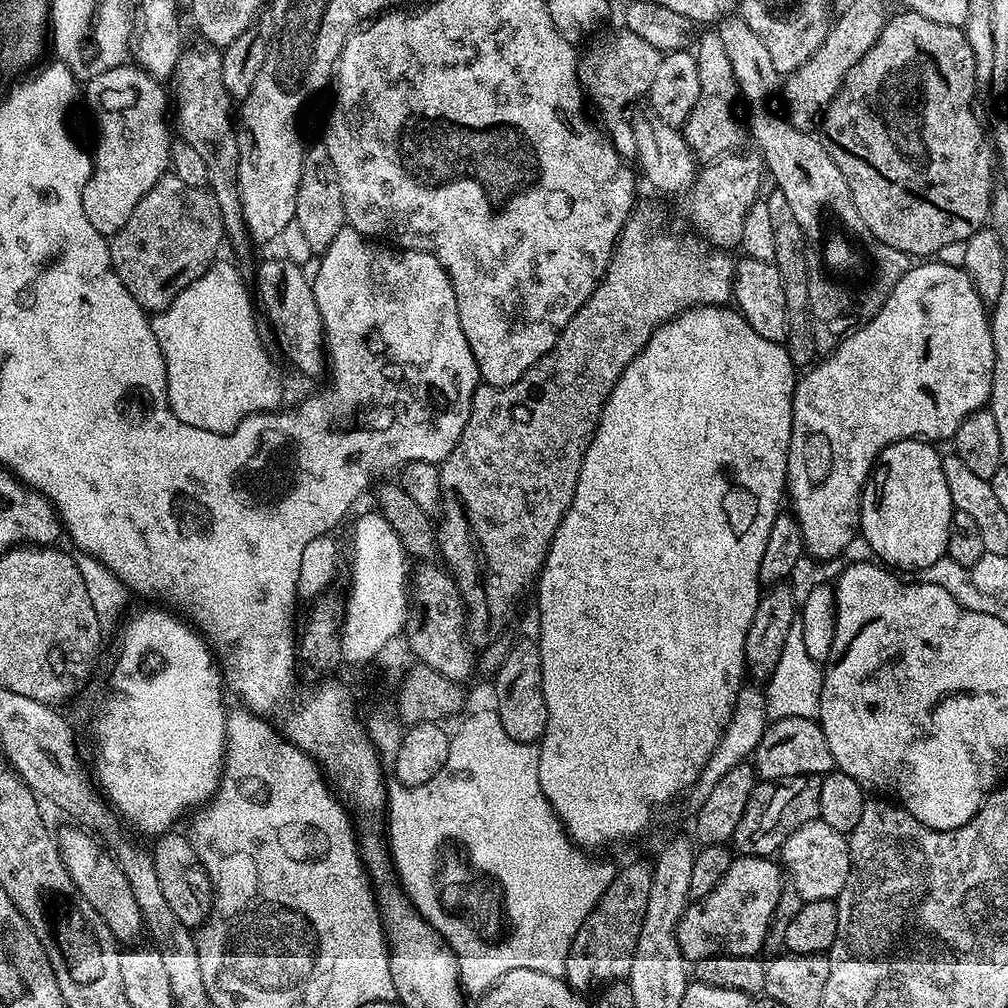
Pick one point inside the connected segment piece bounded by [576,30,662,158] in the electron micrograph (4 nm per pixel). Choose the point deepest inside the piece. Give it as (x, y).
(615, 71)

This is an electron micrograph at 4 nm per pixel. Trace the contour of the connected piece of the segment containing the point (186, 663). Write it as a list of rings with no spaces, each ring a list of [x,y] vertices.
[[[156,607],[160,608],[144,608],[141,612],[136,612],[129,618],[128,625],[125,626],[124,633],[120,636],[120,649],[116,652],[116,665],[112,668],[112,677],[108,680],[108,697],[101,702],[100,709],[97,710],[96,717],[92,720],[92,732],[96,735],[95,783],[98,785],[103,799],[121,817],[124,815],[126,819],[132,820],[133,826],[138,831],[145,832],[146,835],[152,836],[151,838],[159,838],[164,833],[173,831],[175,824],[172,823],[187,808],[192,808],[191,810],[199,809],[201,806],[207,805],[216,795],[216,789],[220,787],[220,778],[224,767],[224,749],[226,747],[224,739],[224,722],[226,719],[224,692],[226,693],[226,688],[222,683],[221,669],[214,666],[213,649],[187,619],[181,618],[175,611],[169,610],[167,607]]]

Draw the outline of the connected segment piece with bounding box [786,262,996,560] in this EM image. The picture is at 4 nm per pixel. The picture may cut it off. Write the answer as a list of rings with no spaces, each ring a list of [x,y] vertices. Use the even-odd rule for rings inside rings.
[[[920,262],[917,266],[909,267],[908,273],[898,282],[898,286],[894,286],[894,290],[890,290],[890,294],[883,297],[879,310],[876,311],[876,316],[870,318],[870,322],[866,322],[860,328],[855,328],[854,331],[849,332],[844,337],[838,347],[826,357],[823,357],[819,362],[813,363],[807,369],[808,372],[799,377],[796,381],[796,389],[794,390],[794,402],[792,403],[792,433],[790,434],[790,446],[788,447],[788,482],[786,485],[786,496],[792,505],[790,511],[795,516],[798,526],[802,530],[802,538],[804,539],[804,546],[807,555],[810,557],[817,556],[820,560],[828,560],[831,556],[840,556],[852,544],[852,539],[857,539],[858,529],[860,526],[860,495],[864,493],[864,485],[868,483],[869,476],[872,475],[872,469],[876,467],[876,460],[882,454],[882,450],[886,450],[886,446],[890,446],[894,442],[902,442],[903,440],[927,440],[929,442],[941,442],[940,440],[951,441],[955,437],[958,426],[962,426],[962,422],[972,412],[979,412],[985,407],[992,399],[992,379],[994,378],[994,360],[996,354],[994,352],[994,338],[992,337],[992,322],[990,319],[989,309],[986,307],[984,299],[978,294],[978,290],[974,286],[972,276],[969,272],[964,271],[963,267],[956,267],[954,265],[946,265],[941,262]]]

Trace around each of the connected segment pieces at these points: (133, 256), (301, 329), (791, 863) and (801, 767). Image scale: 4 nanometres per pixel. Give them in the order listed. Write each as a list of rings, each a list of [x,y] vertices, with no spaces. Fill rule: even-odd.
[[[165,174],[150,186],[150,190],[134,206],[134,214],[130,214],[130,222],[122,226],[108,240],[110,262],[118,274],[122,286],[130,290],[130,298],[138,302],[149,314],[161,312],[190,282],[202,276],[209,266],[221,255],[220,243],[225,243],[226,237],[222,224],[222,210],[218,210],[218,202],[214,202],[214,194],[207,187],[186,186],[182,178]]]
[[[270,258],[266,261],[264,261],[258,268],[256,272],[256,288],[254,284],[254,290],[256,293],[256,290],[258,292],[258,296],[256,295],[257,301],[261,302],[261,304],[264,306],[266,310],[266,316],[274,330],[274,334],[278,340],[278,344],[283,352],[283,354],[286,356],[287,360],[294,366],[296,366],[302,373],[312,376],[314,375],[320,368],[325,365],[326,362],[326,348],[325,348],[325,343],[324,343],[324,327],[322,326],[321,322],[321,312],[318,310],[317,306],[317,300],[314,298],[313,290],[312,290],[312,284],[311,281],[309,280],[309,277],[305,276],[303,270],[296,264],[294,264],[290,260],[284,260],[282,258]]]
[[[814,819],[806,822],[784,844],[782,849],[783,867],[796,884],[804,902],[810,900],[835,900],[846,886],[852,869],[852,859],[848,849],[848,836],[826,826],[826,822]]]
[[[782,718],[769,723],[754,753],[757,777],[764,782],[779,782],[792,776],[820,776],[836,768],[830,754],[830,742],[816,720]]]

